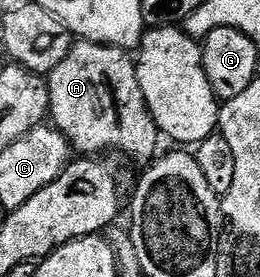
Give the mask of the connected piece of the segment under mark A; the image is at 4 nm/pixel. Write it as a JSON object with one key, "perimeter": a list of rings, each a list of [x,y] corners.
{"perimeter":[[[78,41],[71,48],[71,52],[67,52],[63,64],[59,64],[59,68],[48,74],[47,81],[49,83],[48,117],[55,129],[69,141],[70,147],[78,155],[101,156],[104,155],[104,150],[118,150],[133,162],[149,164],[154,161],[158,153],[159,131],[147,108],[147,100],[143,100],[143,88],[139,88],[137,63],[126,51],[119,49],[118,46]]]}

